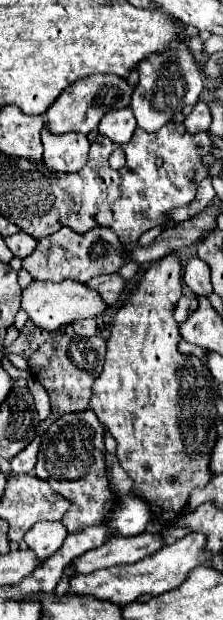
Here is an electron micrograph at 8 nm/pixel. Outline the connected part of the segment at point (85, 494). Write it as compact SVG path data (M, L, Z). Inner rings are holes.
M91 409L83 413L67 413L51 423L43 437L39 449L39 461L35 465L35 475L45 479L53 491L71 501L69 511L61 519L69 533L81 531L87 525L101 525L115 505L115 495L109 489L109 477L105 467L105 445L103 445L103 425Z

